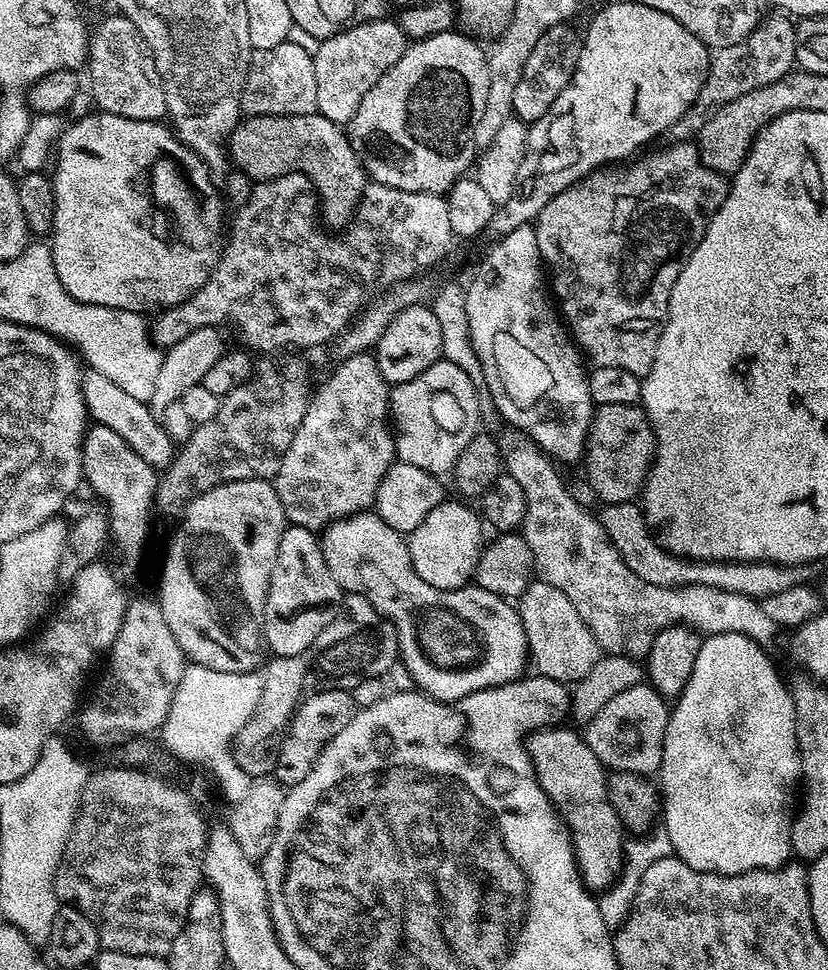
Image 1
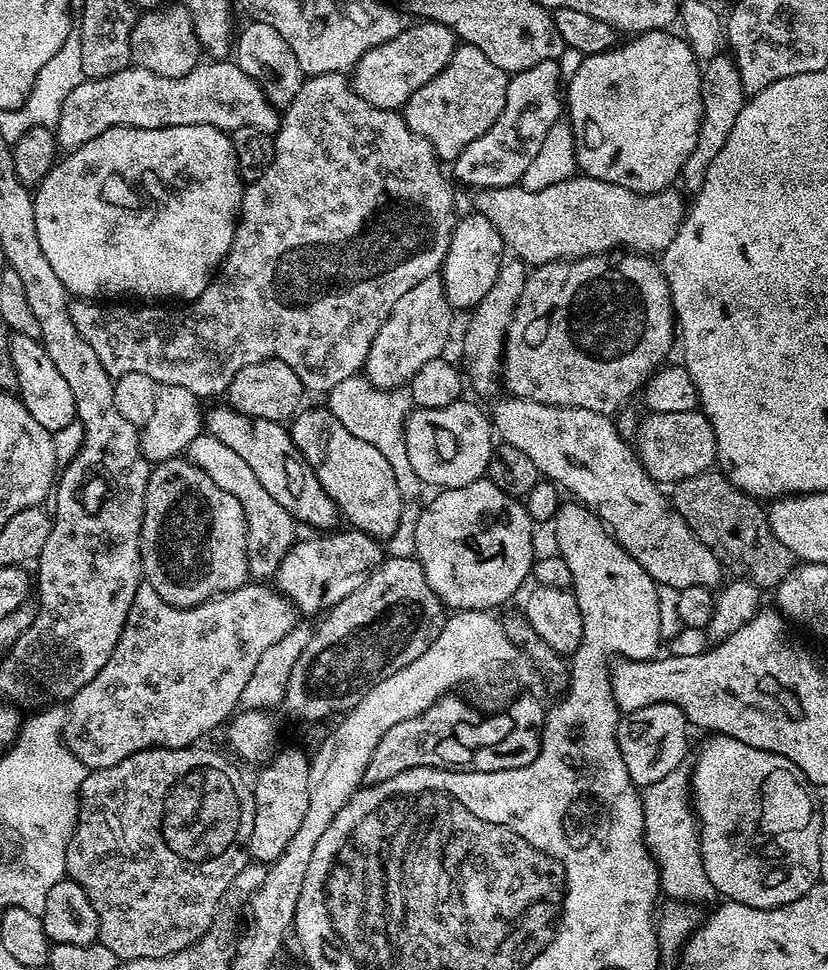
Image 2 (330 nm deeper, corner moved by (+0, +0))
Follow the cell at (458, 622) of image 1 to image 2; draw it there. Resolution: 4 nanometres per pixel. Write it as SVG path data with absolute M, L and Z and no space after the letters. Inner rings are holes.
M227 406L209 407L206 412L206 432L218 438L218 442L226 442L230 450L236 451L244 459L246 466L254 470L258 482L262 482L266 494L270 494L278 506L285 508L293 520L301 525L309 524L312 528L324 528L320 530L332 530L339 525L336 523L341 523L340 509L322 482L318 482L314 470L294 446L291 431L281 421L254 418Z

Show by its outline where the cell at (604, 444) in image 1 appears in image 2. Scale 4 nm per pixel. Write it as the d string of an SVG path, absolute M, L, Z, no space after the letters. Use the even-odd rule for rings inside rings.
M703 411L682 414L648 412L636 432L634 452L651 480L660 486L671 486L709 471L717 463L716 435Z

